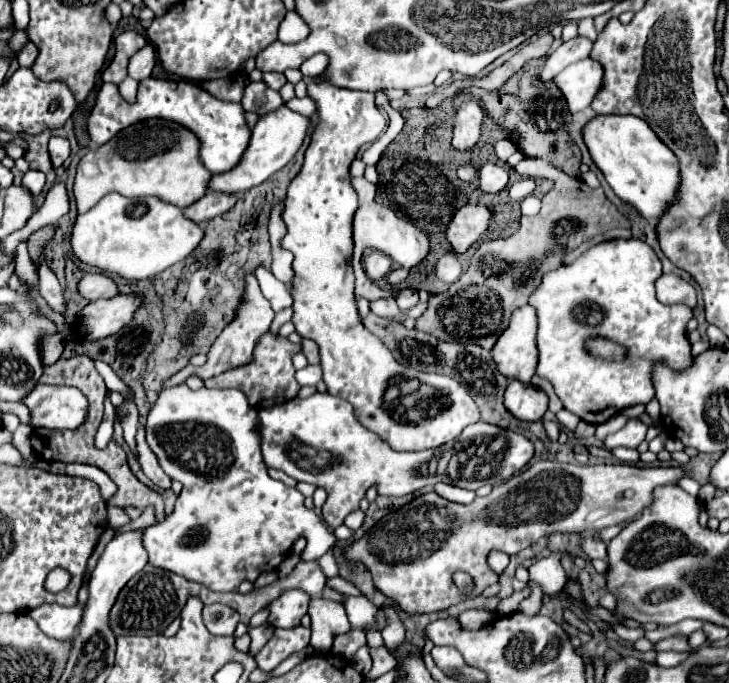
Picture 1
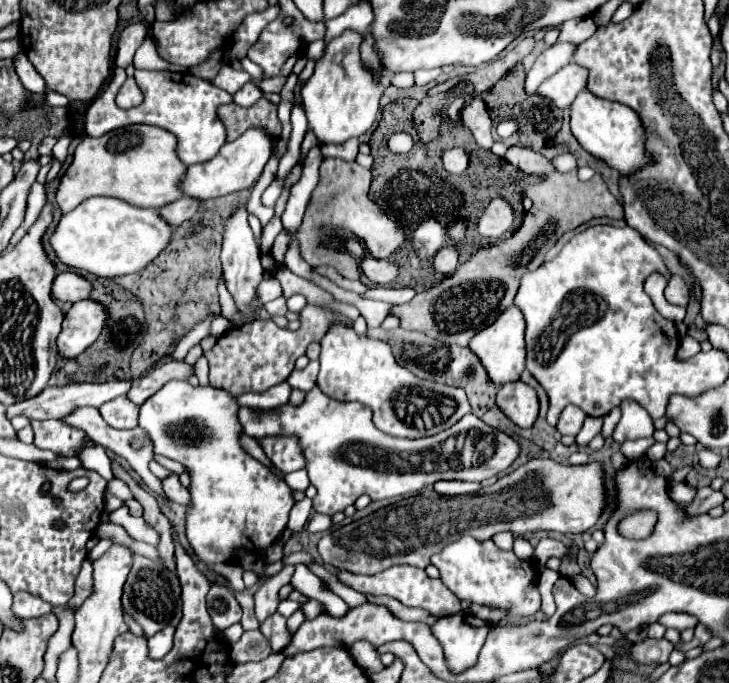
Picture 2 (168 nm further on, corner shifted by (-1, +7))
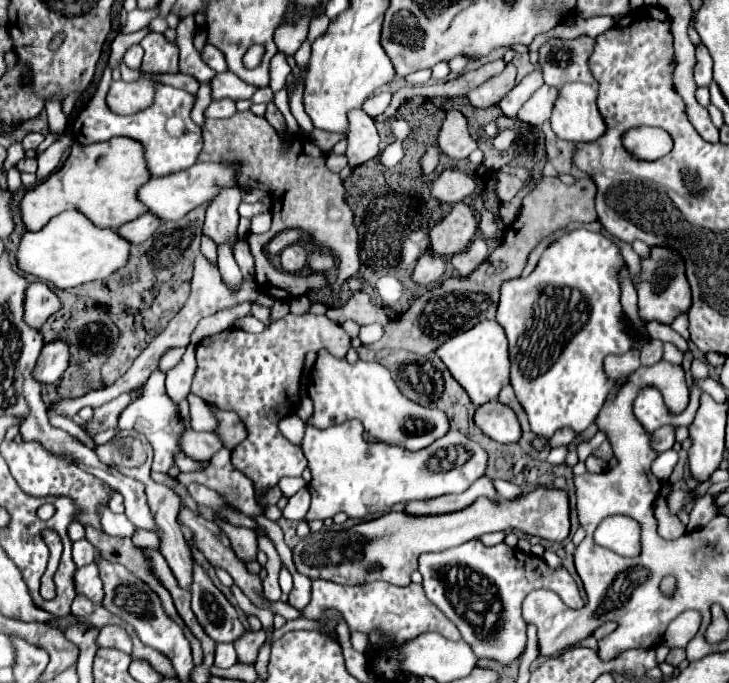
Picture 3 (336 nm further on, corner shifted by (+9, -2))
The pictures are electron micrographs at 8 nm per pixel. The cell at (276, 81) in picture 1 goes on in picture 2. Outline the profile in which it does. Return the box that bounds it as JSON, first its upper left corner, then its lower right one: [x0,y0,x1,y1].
[240,59,266,85]

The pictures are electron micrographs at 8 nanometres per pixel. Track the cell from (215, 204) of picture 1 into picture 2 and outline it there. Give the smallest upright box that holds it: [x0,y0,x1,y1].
[160,197,200,227]

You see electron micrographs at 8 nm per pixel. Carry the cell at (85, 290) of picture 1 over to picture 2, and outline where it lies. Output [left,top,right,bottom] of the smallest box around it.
[52,271,92,303]

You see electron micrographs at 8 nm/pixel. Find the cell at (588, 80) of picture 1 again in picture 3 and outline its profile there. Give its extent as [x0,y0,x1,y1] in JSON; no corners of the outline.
[518,86,556,128]

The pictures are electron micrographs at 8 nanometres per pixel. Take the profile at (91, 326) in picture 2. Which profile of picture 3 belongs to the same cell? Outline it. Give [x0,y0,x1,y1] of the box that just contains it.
[34,340,68,384]

